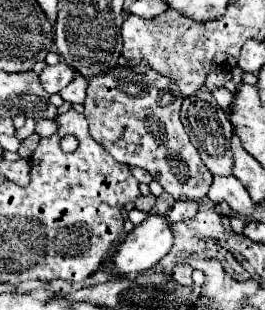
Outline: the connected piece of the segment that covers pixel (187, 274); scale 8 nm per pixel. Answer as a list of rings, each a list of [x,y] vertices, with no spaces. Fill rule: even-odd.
[[[178,264],[174,268],[174,280],[180,282],[182,286],[194,286],[194,282],[192,282],[192,268],[184,266],[184,264]]]

